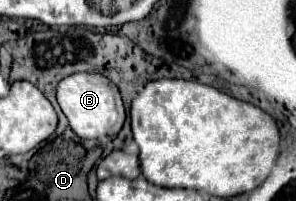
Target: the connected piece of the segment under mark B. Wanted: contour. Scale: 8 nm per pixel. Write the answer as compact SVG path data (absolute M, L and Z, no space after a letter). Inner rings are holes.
M79 72L71 74L69 78L63 78L57 86L57 102L63 114L67 116L71 130L77 132L83 140L119 134L119 130L125 124L125 106L121 102L121 94L117 86L103 74Z

